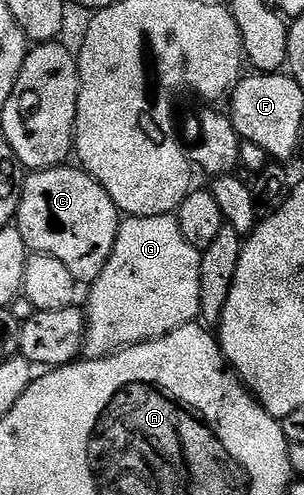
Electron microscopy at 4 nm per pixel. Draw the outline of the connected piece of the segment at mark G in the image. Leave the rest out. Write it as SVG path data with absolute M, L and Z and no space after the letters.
M126 216L119 227L119 235L115 239L115 247L111 251L111 259L107 259L107 267L103 267L103 275L95 279L93 284L88 286L89 313L87 309L87 324L83 334L83 353L86 358L109 357L128 345L138 345L144 341L154 341L156 337L167 335L184 325L192 325L200 318L199 311L199 271L201 270L202 250L191 247L187 239L183 239L183 231L179 231L179 223L176 216L167 217L131 217Z

